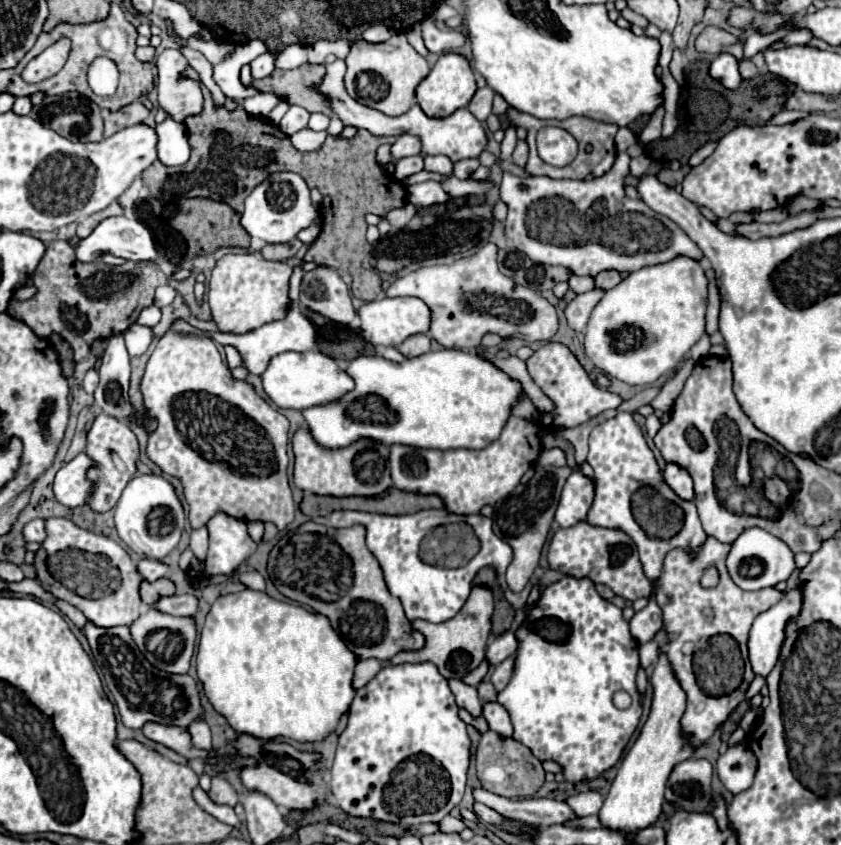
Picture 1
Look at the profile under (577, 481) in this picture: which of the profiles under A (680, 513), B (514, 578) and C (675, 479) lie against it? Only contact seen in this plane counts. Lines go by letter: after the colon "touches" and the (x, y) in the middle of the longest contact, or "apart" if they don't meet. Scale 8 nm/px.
A: touches (593, 500)
B: touches (559, 498)
C: apart

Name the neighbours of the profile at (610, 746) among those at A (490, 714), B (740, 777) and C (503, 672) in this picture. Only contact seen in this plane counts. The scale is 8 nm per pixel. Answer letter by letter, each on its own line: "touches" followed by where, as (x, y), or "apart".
A: touches (508, 716)
B: apart
C: touches (511, 676)

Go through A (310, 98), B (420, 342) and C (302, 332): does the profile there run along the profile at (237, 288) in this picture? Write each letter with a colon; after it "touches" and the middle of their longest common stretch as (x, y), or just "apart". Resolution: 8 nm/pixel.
A: apart
B: apart
C: touches (267, 322)

